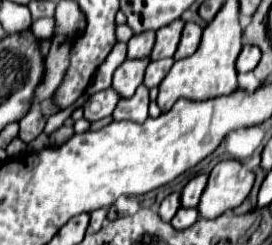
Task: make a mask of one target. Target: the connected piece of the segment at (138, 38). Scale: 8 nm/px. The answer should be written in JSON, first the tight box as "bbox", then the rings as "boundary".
{"bbox":[127,31,155,59],"boundary":[[[145,31],[143,35],[133,35],[127,43],[127,59],[147,59],[155,43],[155,33]]]}

